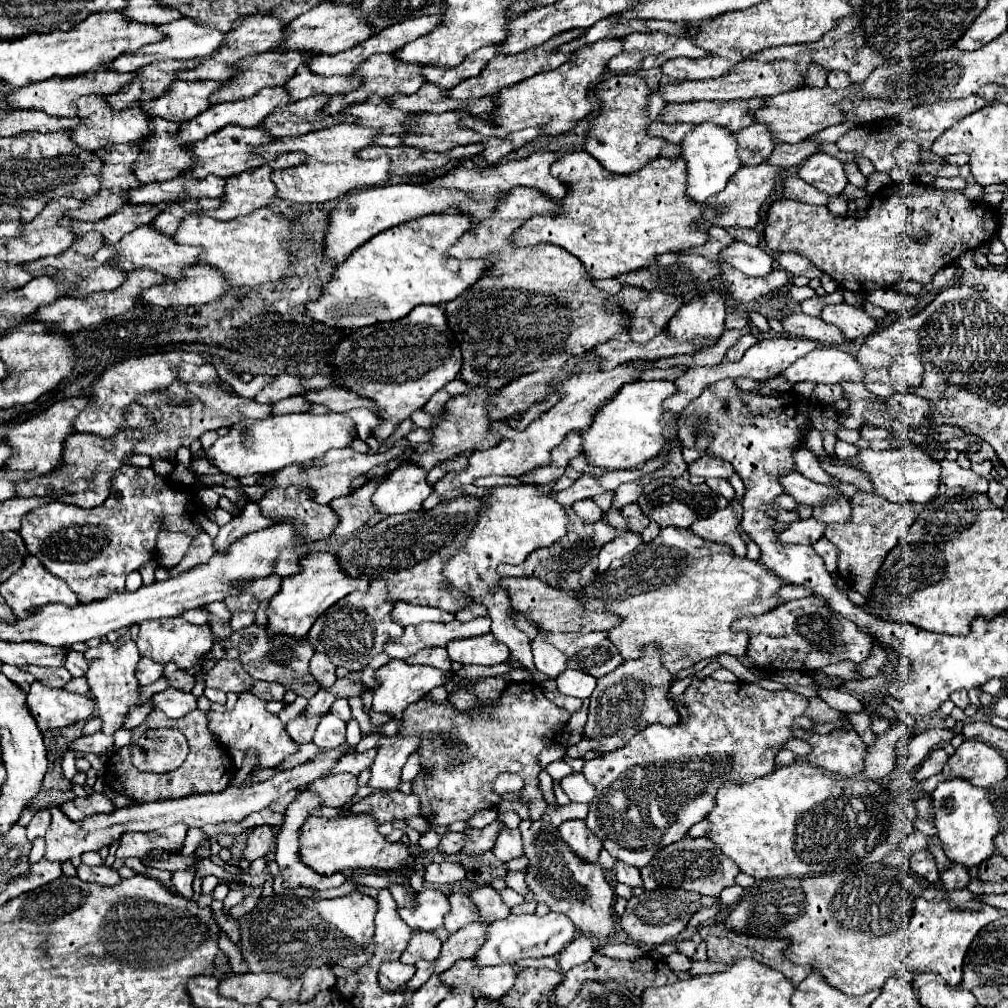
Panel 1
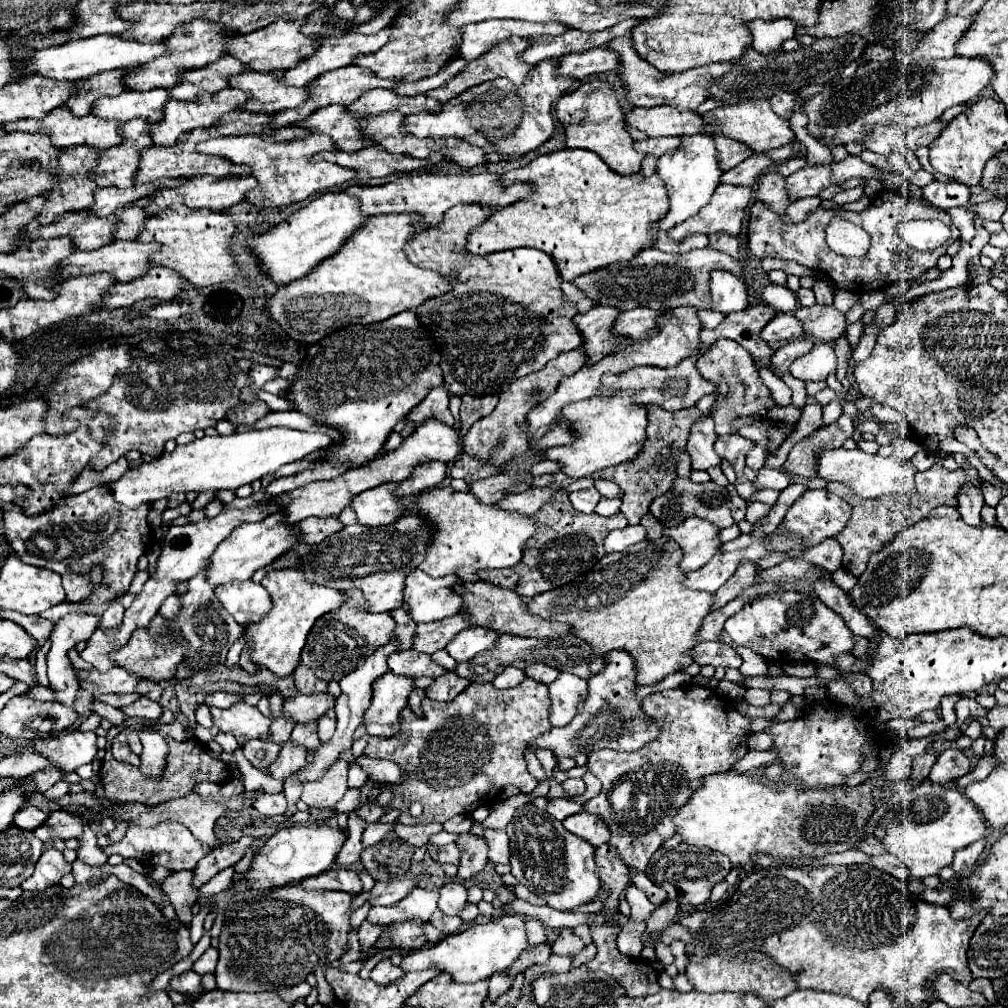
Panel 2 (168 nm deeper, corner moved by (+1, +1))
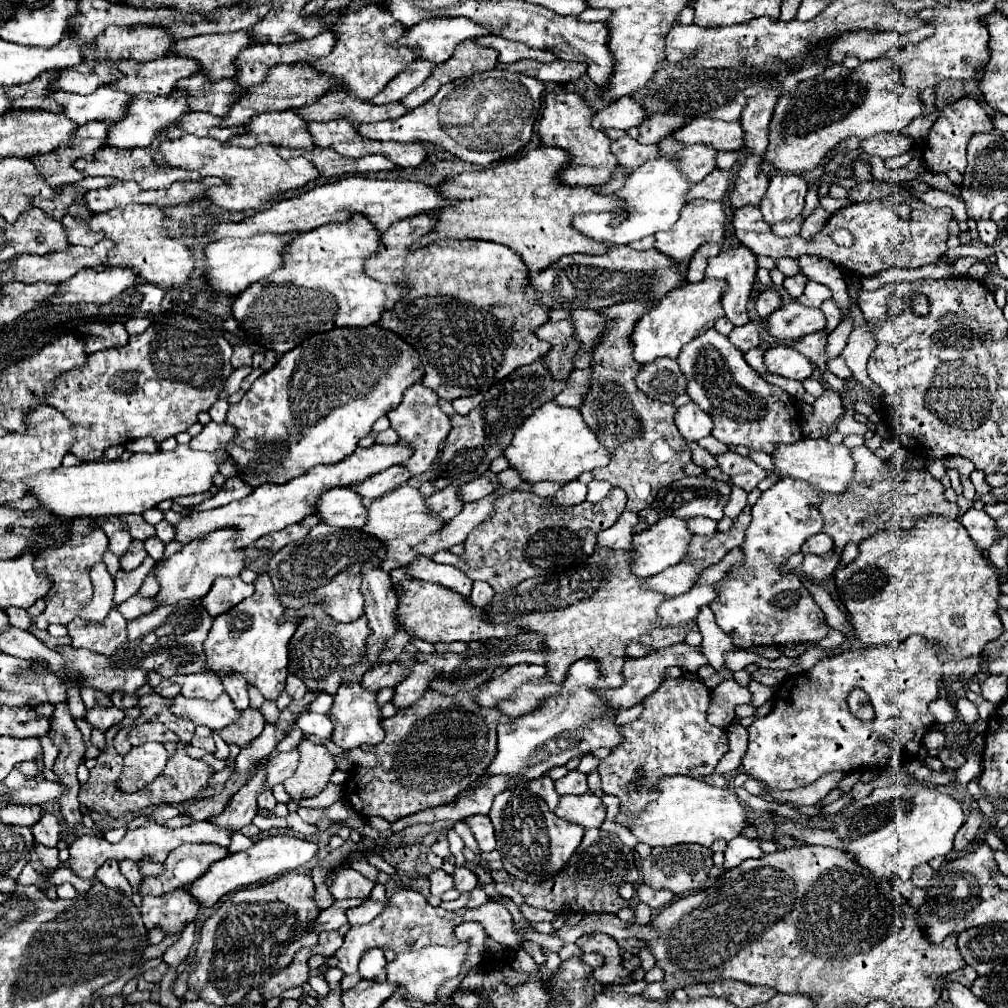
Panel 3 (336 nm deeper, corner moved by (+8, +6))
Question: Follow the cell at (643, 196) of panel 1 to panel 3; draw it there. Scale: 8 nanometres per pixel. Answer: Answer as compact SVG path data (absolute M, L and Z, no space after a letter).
M536 147L528 151L528 155L516 159L516 161L504 161L498 167L488 167L482 171L472 171L472 173L460 173L450 177L442 187L442 195L450 197L458 203L452 207L444 207L438 211L438 225L434 231L424 235L418 243L414 243L412 249L426 247L442 237L446 239L482 239L482 241L494 241L502 243L510 249L514 249L522 261L526 261L530 273L540 273L548 267L552 267L562 255L572 255L572 253L586 253L586 255L604 255L612 245L604 241L596 241L580 233L572 221L574 217L582 213L602 213L602 211L614 211L614 215L622 213L626 209L626 203L618 199L616 195L600 195L596 187L572 187L560 181L560 173L570 165L570 153L564 151L562 147Z

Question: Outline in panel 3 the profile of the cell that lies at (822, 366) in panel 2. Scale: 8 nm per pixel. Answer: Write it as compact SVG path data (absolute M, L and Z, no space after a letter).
M784 345L768 349L764 363L770 373L776 373L776 375L782 375L788 379L796 379L796 381L804 381L804 379L812 377L812 373L814 373L814 365L810 363L808 357L794 351L792 347L784 347Z

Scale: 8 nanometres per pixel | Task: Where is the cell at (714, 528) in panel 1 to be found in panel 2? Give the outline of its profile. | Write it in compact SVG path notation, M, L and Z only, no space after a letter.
M687 518L679 526L665 528L665 536L669 536L673 542L677 542L683 550L683 558L679 562L679 568L683 572L697 570L705 566L719 550L719 528L709 524L703 518Z

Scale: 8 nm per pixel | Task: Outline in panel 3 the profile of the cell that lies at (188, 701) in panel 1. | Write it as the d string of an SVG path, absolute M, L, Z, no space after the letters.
M112 705L112 707L94 707L94 709L88 709L84 719L92 727L98 727L100 731L106 731L112 725L118 725L122 721L122 717L124 717L124 709Z

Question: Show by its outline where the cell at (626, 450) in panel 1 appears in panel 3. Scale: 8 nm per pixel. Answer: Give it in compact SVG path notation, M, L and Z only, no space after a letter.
M556 401L544 403L530 419L518 427L504 457L512 469L518 469L526 481L574 481L580 473L604 467L610 463L612 453L600 443L598 435L586 425L580 409L562 407Z

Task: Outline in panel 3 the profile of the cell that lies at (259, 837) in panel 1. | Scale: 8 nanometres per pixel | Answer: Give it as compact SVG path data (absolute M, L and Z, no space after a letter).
M182 845L176 847L170 853L170 859L166 859L164 867L166 871L158 877L144 877L140 891L150 895L164 895L168 891L174 891L178 887L192 885L196 879L200 879L206 869L224 859L228 855L228 847L222 845Z

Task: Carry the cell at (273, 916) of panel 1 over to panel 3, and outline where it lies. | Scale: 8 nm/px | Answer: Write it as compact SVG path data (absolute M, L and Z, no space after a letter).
M286 873L262 885L250 885L226 895L218 903L216 911L204 921L202 937L194 951L196 967L188 979L188 987L206 1003L222 1005L242 1001L254 987L260 987L272 975L286 969L302 947L318 945L318 933L314 929L318 915L320 909L314 901L314 883L308 873Z

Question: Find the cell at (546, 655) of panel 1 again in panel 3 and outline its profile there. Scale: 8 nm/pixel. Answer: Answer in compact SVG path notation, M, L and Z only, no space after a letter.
M514 665L502 677L490 679L488 687L480 693L478 703L482 703L482 707L496 707L500 701L508 701L514 691L520 689L520 685L530 679L540 679L544 677L544 673L544 665Z

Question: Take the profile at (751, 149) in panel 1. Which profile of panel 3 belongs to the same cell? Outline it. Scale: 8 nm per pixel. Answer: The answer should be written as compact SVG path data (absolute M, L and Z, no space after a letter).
M706 143L688 145L678 153L678 157L682 159L682 171L686 171L686 175L690 175L690 181L694 183L702 181L710 171L714 171L716 155L718 155L718 149Z

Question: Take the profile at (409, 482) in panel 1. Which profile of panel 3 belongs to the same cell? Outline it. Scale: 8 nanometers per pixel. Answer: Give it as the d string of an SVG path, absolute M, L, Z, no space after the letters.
M336 487L326 491L318 501L316 513L324 519L324 523L340 529L362 529L368 519L364 499L354 487Z

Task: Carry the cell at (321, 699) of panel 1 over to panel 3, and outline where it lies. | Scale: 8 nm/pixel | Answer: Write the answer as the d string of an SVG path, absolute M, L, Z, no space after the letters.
M298 747L289 752L279 752L274 755L266 770L266 789L271 791L277 784L282 784L295 772L299 763Z

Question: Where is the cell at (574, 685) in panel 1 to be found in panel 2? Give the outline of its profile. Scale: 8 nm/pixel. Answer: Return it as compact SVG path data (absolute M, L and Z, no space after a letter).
M559 674L555 682L549 684L549 721L553 727L567 725L577 712L577 704L587 696L587 680L573 674Z

